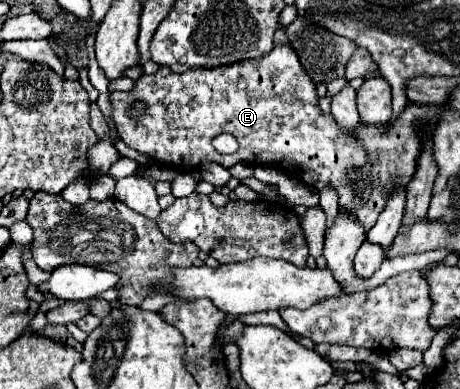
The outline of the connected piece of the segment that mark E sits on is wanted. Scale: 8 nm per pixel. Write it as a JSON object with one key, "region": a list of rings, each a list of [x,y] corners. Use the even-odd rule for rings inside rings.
{"region":[[[276,44],[272,52],[266,56],[258,56],[258,60],[246,60],[242,64],[228,64],[222,68],[190,68],[182,74],[172,72],[166,66],[160,66],[156,74],[144,74],[134,90],[130,92],[110,92],[112,104],[112,120],[120,138],[126,146],[134,148],[140,154],[150,156],[152,160],[166,164],[166,166],[182,166],[176,168],[180,172],[200,170],[204,162],[216,162],[224,168],[234,166],[238,162],[246,162],[252,166],[282,166],[290,176],[308,184],[310,188],[324,188],[332,184],[340,196],[340,208],[354,214],[366,230],[376,224],[378,214],[386,206],[386,196],[392,192],[394,184],[408,184],[414,174],[414,164],[420,154],[420,140],[418,140],[418,118],[426,116],[430,124],[436,124],[438,110],[426,106],[410,104],[406,112],[394,122],[394,126],[368,126],[362,124],[354,136],[346,134],[334,120],[334,116],[324,116],[318,106],[316,84],[310,80],[306,70],[302,68],[294,48],[290,44]],[[134,100],[144,100],[148,104],[148,112],[142,118],[130,118],[128,110]],[[228,132],[232,134],[240,148],[236,154],[224,156],[212,148],[212,138],[218,134]]]}

